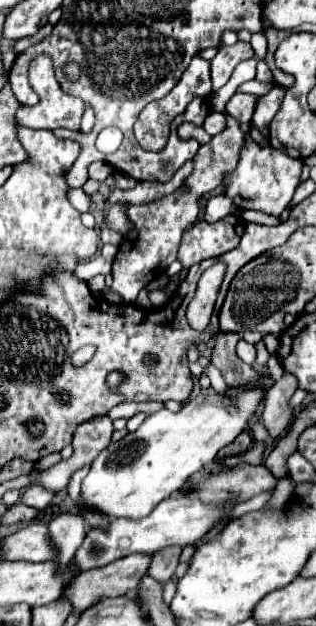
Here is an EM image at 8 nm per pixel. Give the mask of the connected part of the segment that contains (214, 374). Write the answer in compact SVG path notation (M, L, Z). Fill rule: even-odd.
M211 363L207 366L206 374L210 378L211 387L215 390L215 392L227 395L227 384L225 383L222 374Z

